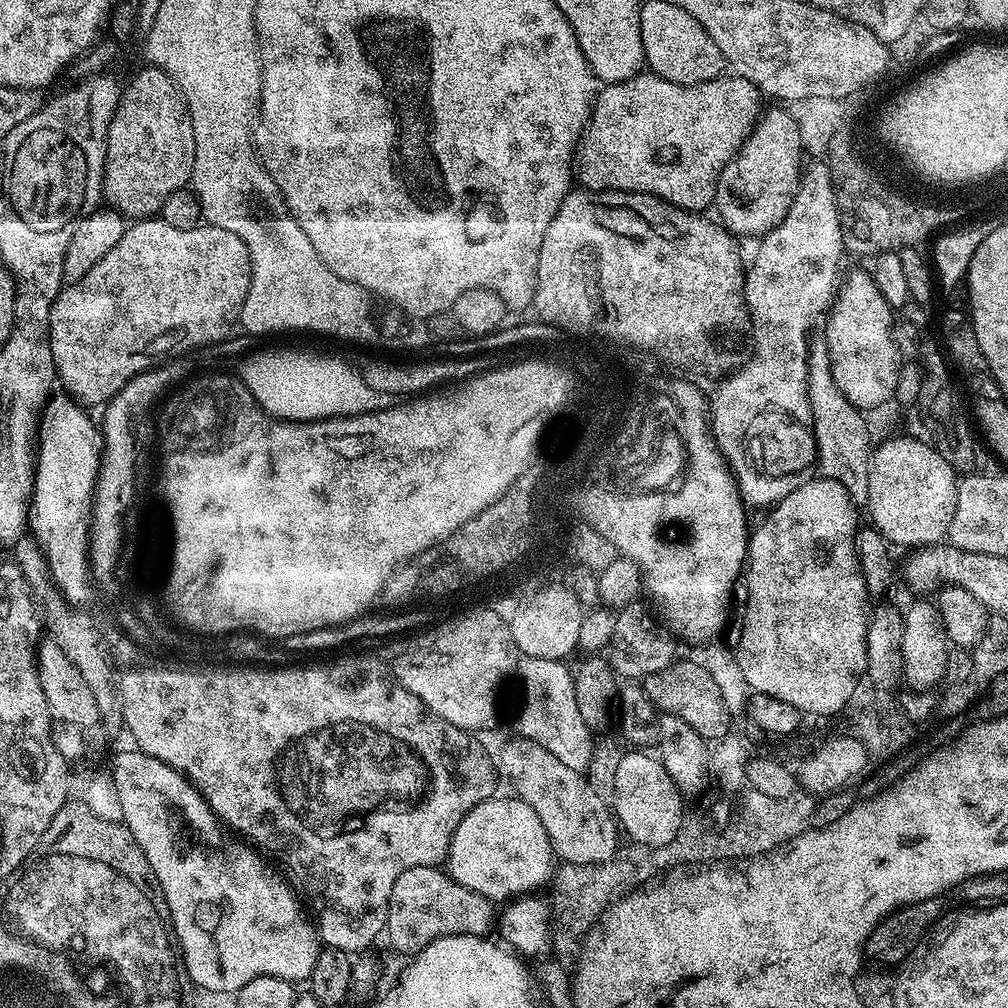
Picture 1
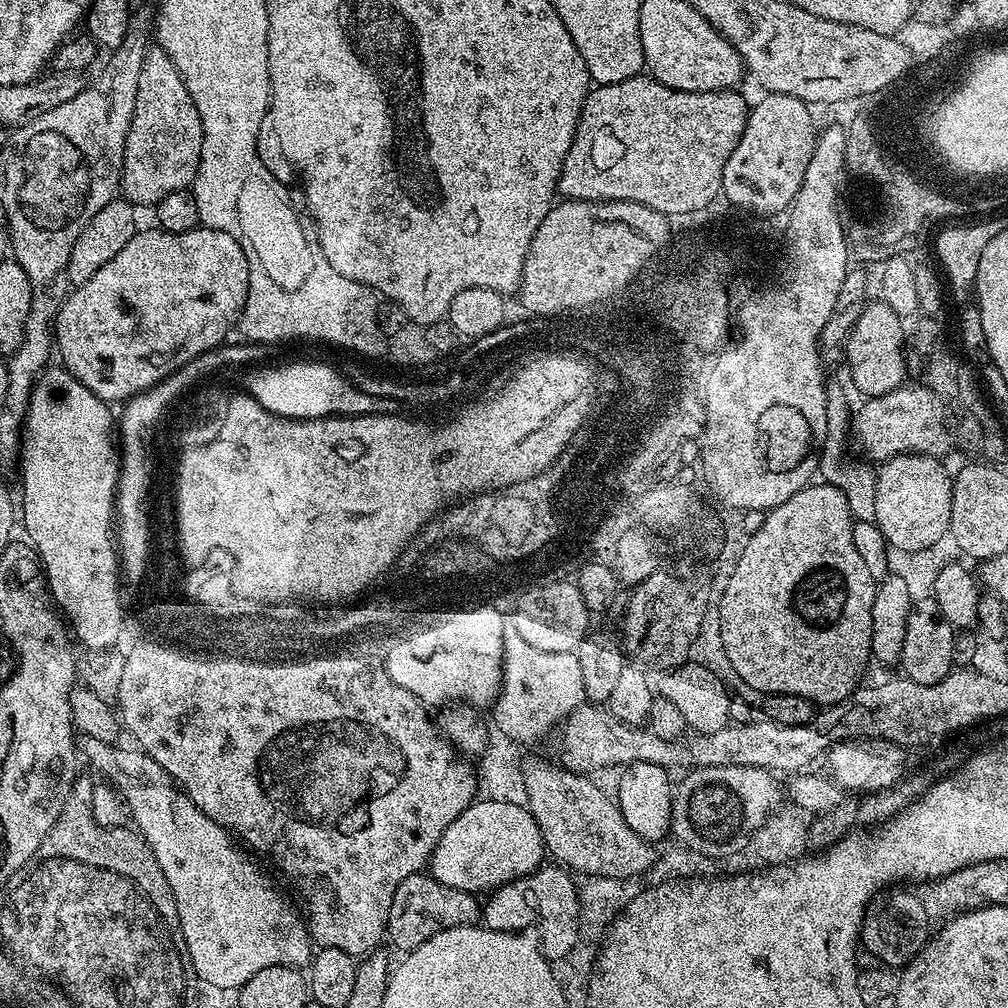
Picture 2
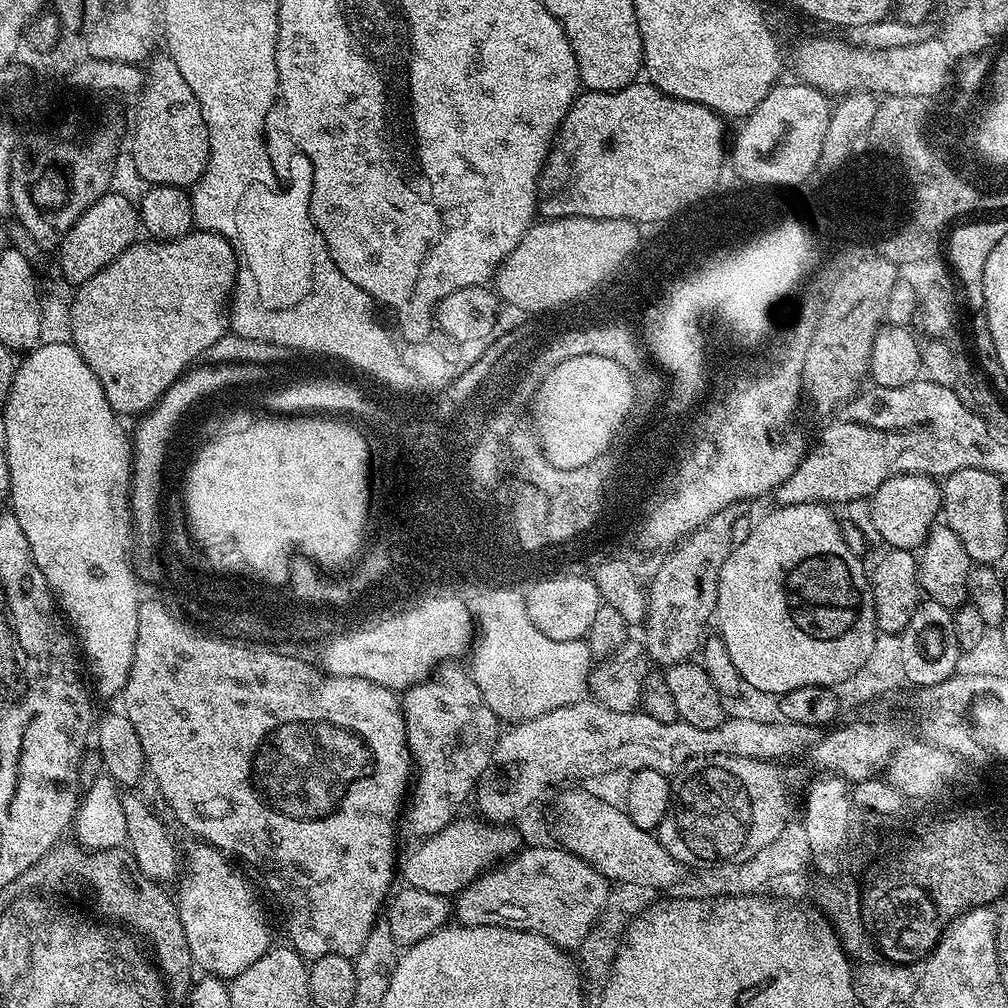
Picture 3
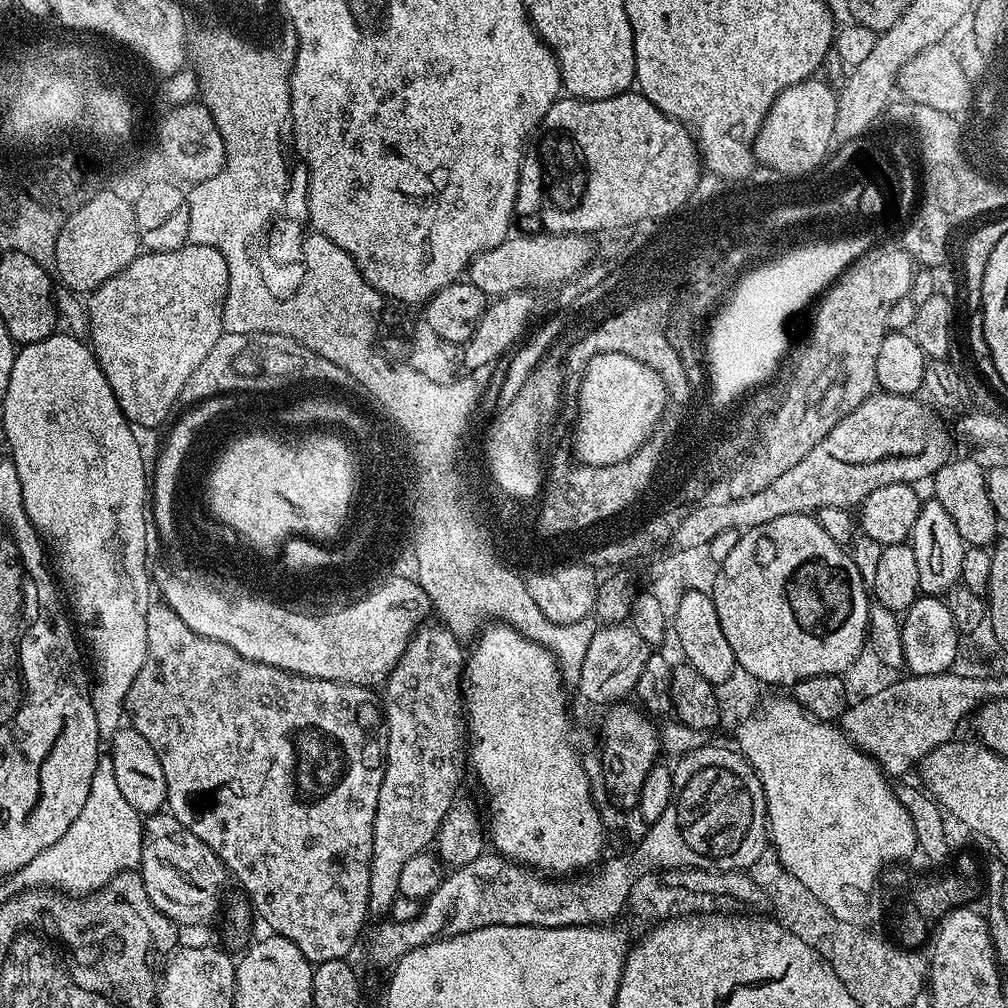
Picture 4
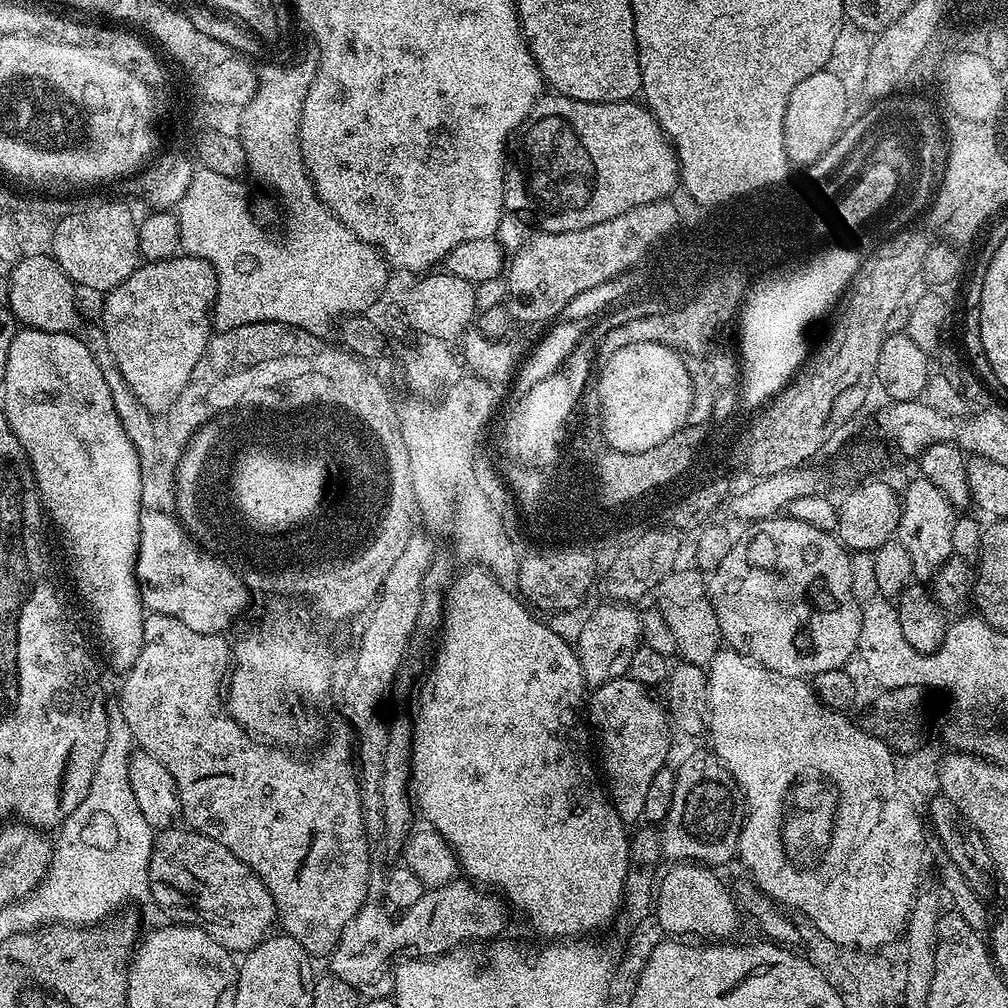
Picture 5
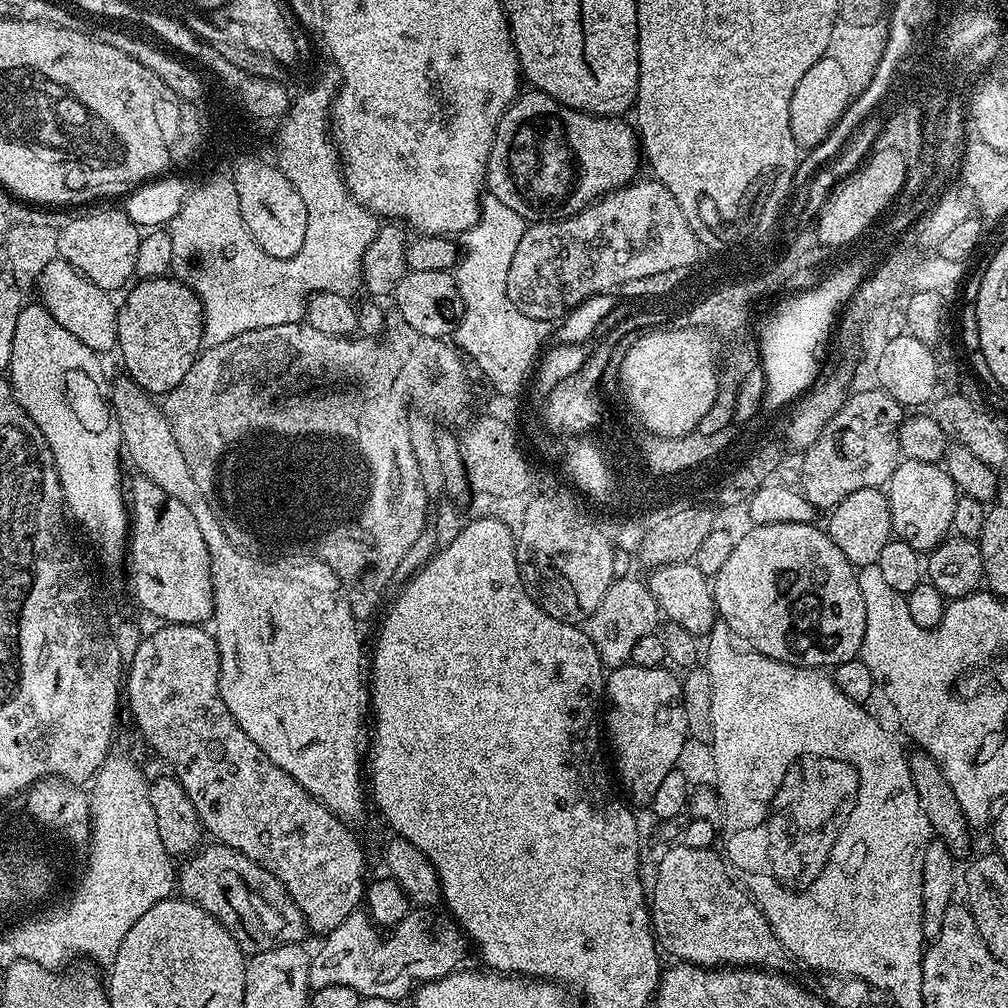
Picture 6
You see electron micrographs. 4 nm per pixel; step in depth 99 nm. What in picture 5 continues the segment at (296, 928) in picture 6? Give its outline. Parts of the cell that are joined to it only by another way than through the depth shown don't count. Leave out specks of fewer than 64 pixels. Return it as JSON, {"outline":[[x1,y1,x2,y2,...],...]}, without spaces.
{"outline":[[180,827,161,829,155,835,149,880,151,899,175,923,205,925,210,936,233,954,256,948,267,939,278,918,276,900,264,880,220,842]]}

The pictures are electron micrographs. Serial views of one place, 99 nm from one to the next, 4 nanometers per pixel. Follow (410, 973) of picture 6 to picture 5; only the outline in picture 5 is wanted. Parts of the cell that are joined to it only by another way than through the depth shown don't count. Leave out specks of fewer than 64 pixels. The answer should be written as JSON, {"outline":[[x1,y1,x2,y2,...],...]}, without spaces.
{"outline":[[464,878,451,880,446,886,427,889,424,895,418,898,418,902,414,902,414,906,410,906,397,915,400,917,396,921,392,921,391,914,393,915,393,913,380,900,365,900,364,905,358,910,358,914,354,914,354,918,350,918,350,922,346,922,346,930,342,930,342,938,338,938,336,948,330,954,331,975,344,979,348,985,354,986,354,990,360,992,361,997,369,1000,391,997,396,986,394,975,396,966,405,957,431,958,440,956,443,952,451,952,453,948,467,945,469,941,491,941,503,933,500,931,503,930,504,923,508,920,507,911,509,912,509,909,499,895,488,890,481,890,475,883]]}

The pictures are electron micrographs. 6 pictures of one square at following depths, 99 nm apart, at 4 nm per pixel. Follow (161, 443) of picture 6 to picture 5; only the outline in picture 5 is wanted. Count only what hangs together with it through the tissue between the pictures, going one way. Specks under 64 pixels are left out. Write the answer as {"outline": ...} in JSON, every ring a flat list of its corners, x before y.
{"outline":[[96,322,83,327,82,339,91,357,98,363,106,386,110,389,110,396,114,401,114,408,118,412,119,421,127,436,134,443,136,453,139,456,139,470,142,471,142,498,140,499,141,511,143,513,173,513,176,509,174,487,176,481,176,470,180,462,177,453,162,456,162,444,158,438,154,414,138,401,137,396,130,390,129,383,118,369,114,354,110,351,110,344,106,339,103,327]]}

